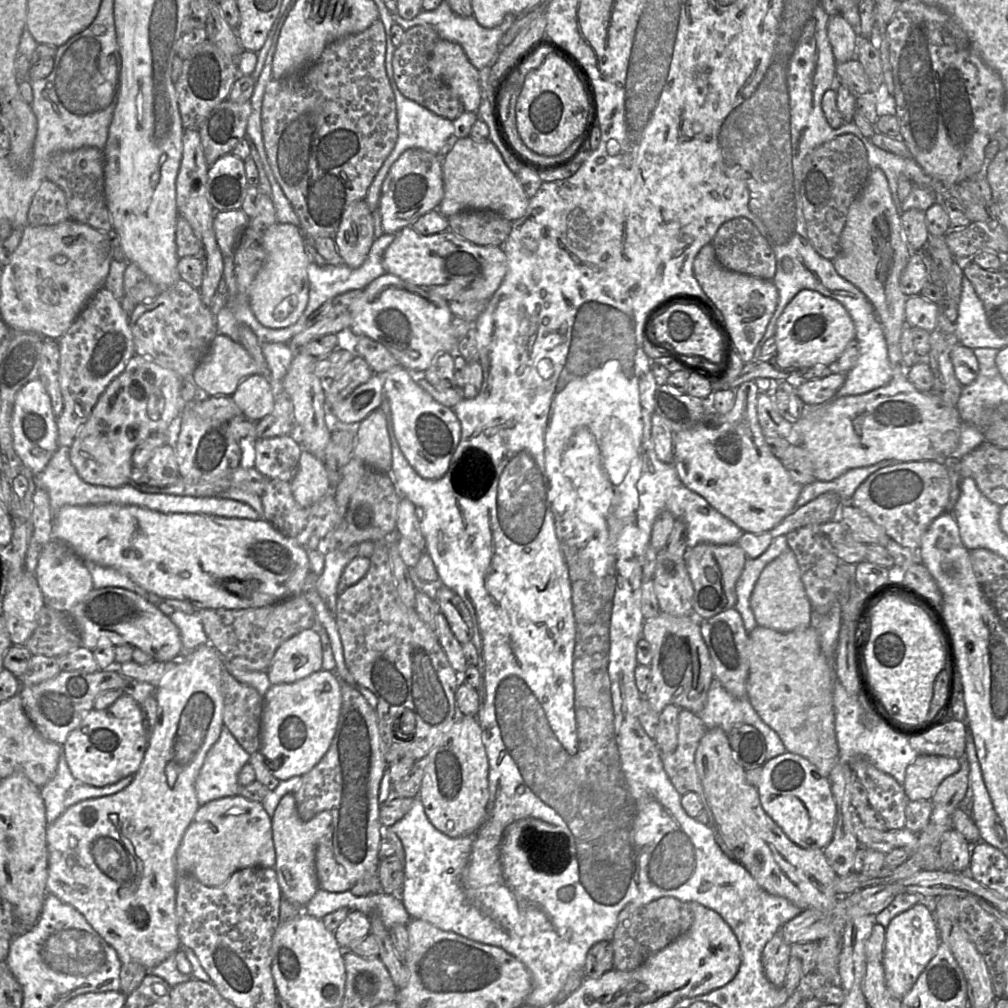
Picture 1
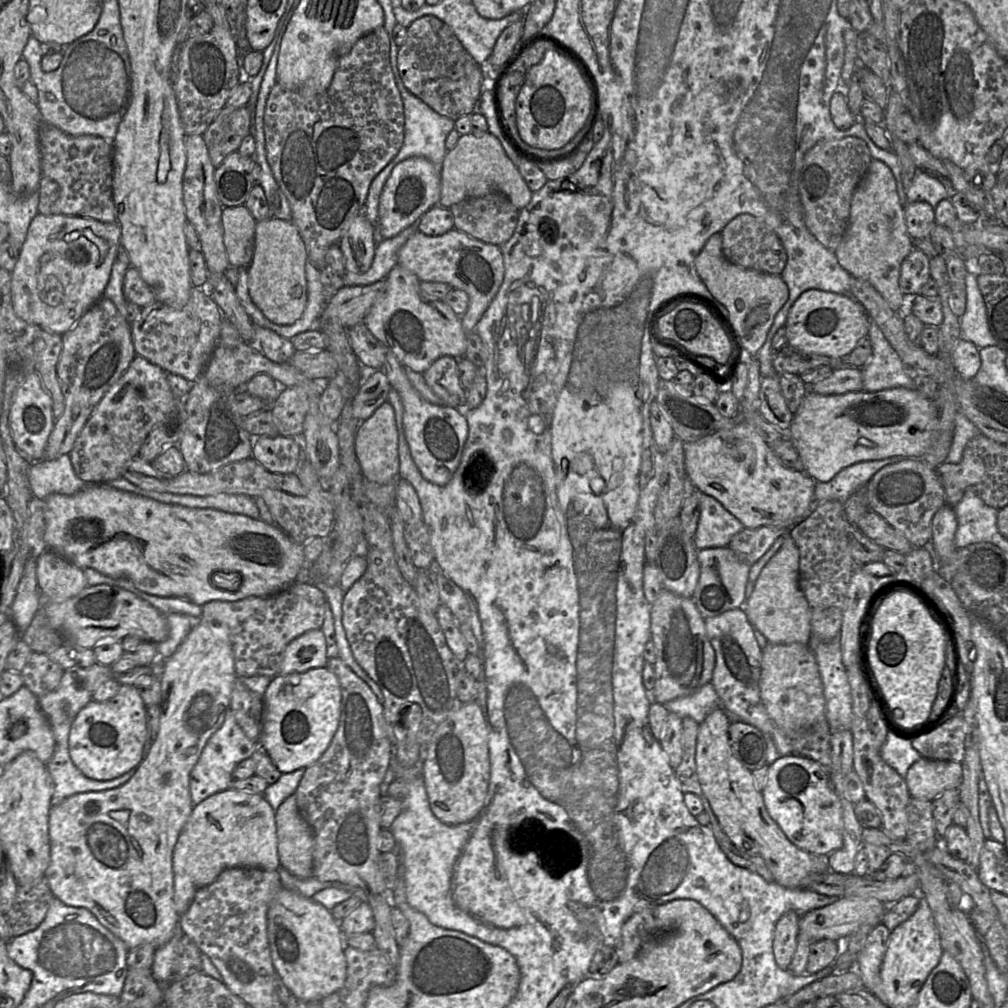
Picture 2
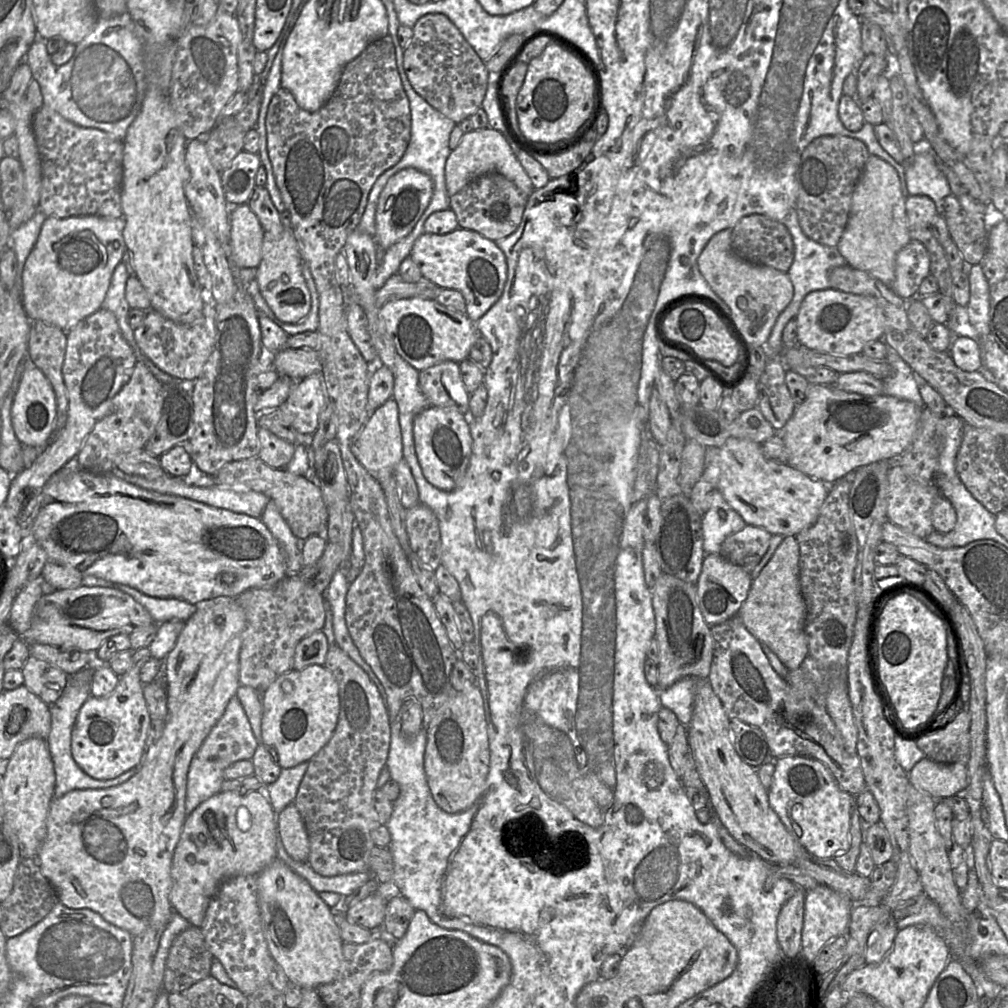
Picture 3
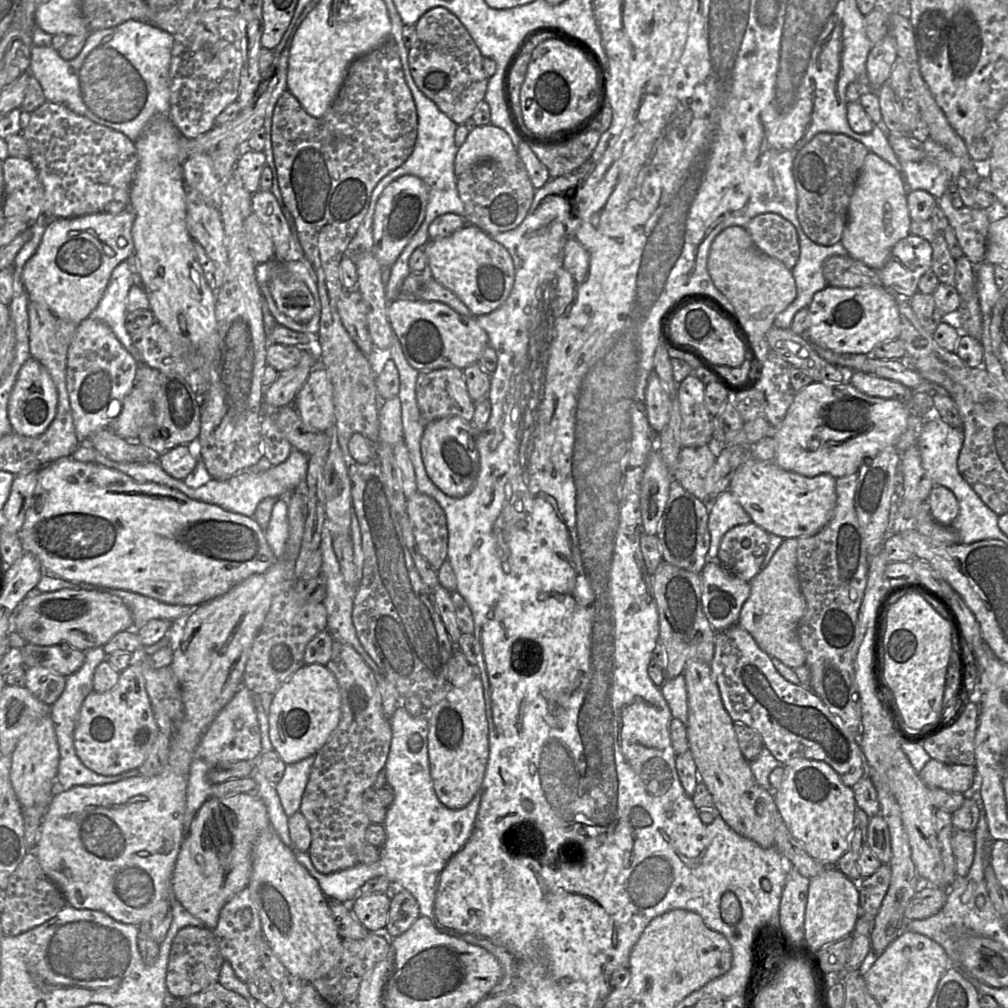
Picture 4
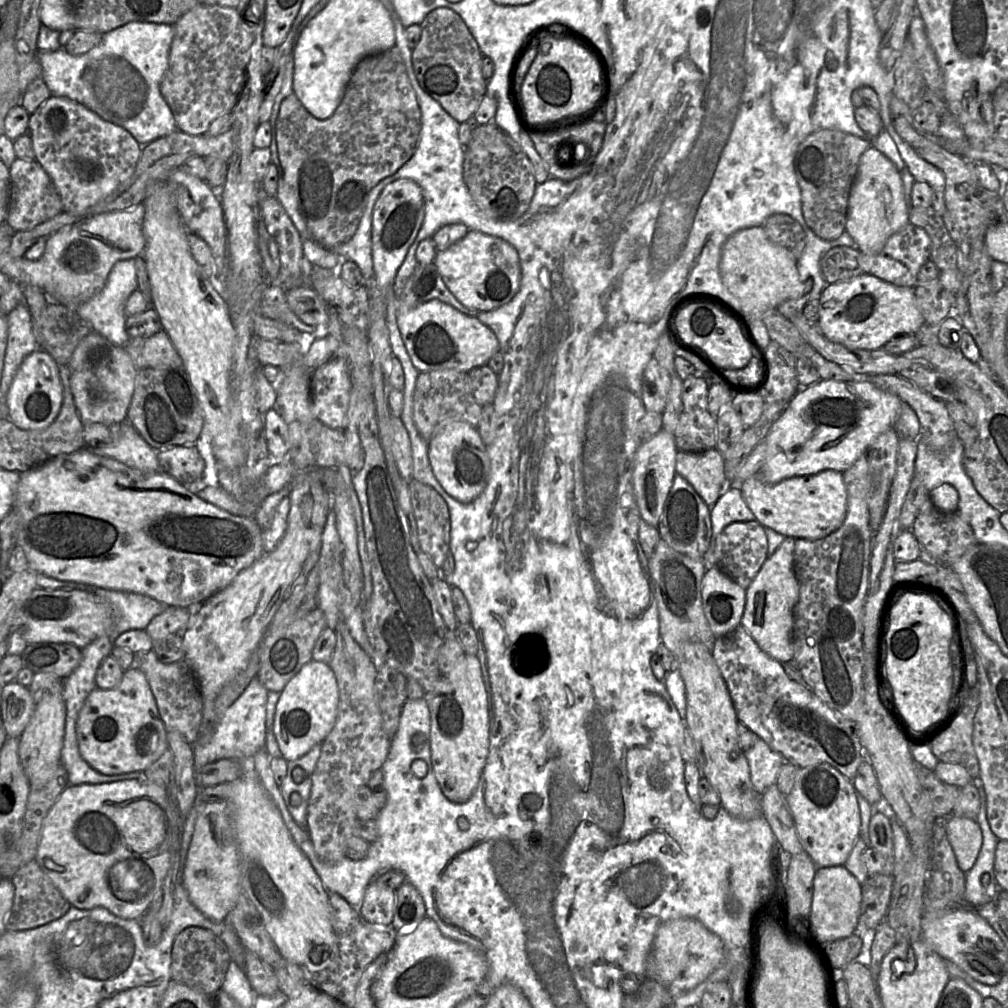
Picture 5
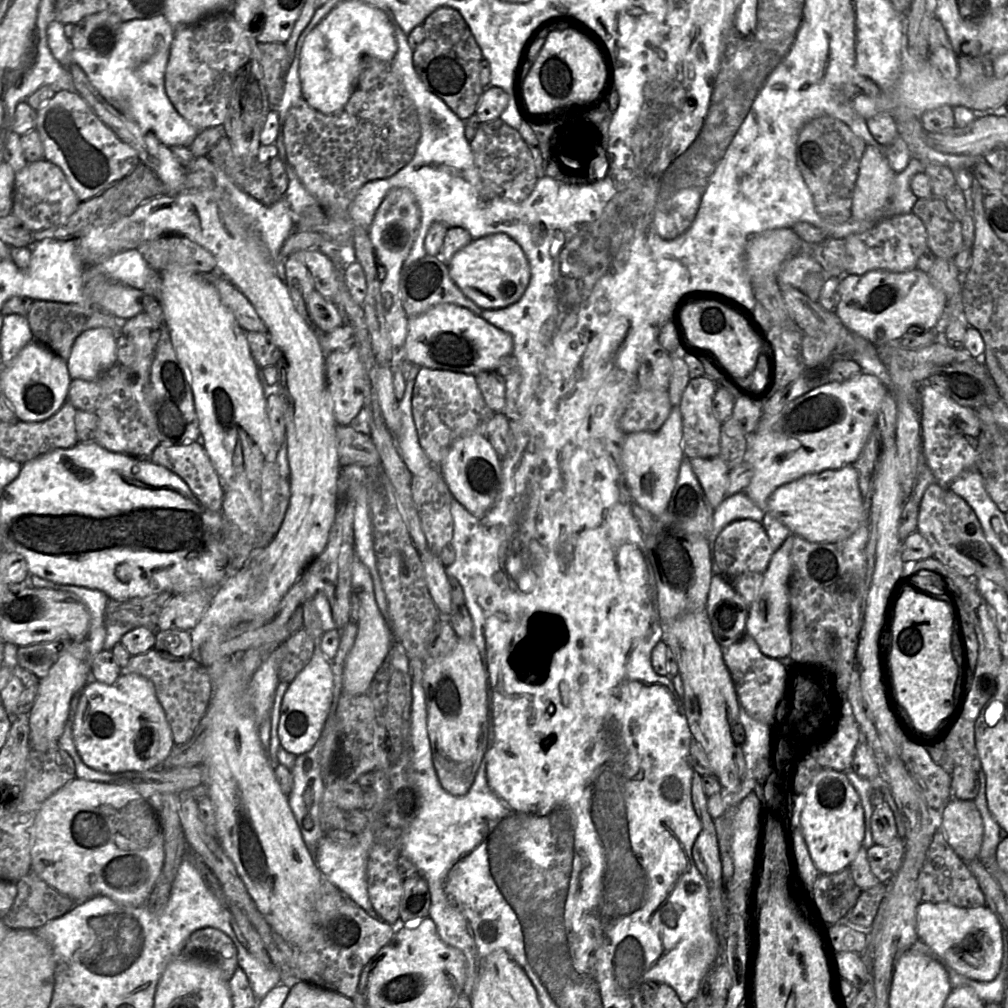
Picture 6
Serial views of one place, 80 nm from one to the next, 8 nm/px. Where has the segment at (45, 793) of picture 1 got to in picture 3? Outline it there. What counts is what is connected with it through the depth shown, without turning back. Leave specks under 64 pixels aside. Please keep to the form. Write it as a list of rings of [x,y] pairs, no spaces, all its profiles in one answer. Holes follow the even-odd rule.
[[[67,684],[60,698],[53,705],[49,705],[51,731],[47,742],[55,770],[54,799],[60,798],[66,793],[76,789],[105,789],[120,785],[132,778],[142,766],[140,763],[136,768],[131,768],[114,779],[97,780],[87,775],[75,762],[71,750],[72,731],[81,707],[90,696],[91,687],[72,687],[70,684]]]

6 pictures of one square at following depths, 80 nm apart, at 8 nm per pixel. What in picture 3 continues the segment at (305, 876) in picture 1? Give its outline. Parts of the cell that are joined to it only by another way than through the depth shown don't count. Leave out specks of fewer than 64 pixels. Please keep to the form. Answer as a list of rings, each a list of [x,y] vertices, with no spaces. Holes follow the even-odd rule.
[[[295,802],[277,814],[278,833],[287,853],[296,861],[308,862],[310,840]]]

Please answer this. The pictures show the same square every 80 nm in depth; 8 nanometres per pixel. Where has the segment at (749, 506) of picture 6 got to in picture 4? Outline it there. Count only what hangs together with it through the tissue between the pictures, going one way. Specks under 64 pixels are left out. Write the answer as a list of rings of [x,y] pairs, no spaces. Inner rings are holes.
[[[729,489],[720,493],[709,508],[708,530],[710,545],[707,561],[717,560],[717,554],[723,535],[736,525],[748,524],[752,521],[750,515],[736,500]]]

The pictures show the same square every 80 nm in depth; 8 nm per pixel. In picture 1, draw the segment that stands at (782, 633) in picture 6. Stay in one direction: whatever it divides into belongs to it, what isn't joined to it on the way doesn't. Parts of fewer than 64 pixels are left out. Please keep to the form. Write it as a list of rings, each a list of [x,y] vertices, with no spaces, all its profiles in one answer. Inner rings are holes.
[[[786,548],[763,569],[754,586],[750,607],[759,626],[789,632],[811,625],[812,607],[801,580],[795,553],[791,548]]]

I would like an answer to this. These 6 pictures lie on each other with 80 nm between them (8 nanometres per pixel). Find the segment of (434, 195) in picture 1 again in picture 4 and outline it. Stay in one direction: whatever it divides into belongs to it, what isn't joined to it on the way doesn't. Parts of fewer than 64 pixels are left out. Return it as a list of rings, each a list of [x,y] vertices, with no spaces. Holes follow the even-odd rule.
[[[403,175],[381,193],[373,219],[373,254],[382,267],[390,268],[422,224],[428,203],[428,188],[414,175]]]

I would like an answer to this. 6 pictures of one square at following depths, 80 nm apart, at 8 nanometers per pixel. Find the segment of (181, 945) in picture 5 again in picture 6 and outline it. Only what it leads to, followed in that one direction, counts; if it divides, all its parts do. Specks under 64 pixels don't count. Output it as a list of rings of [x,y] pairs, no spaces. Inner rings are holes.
[[[213,928],[194,931],[186,940],[181,956],[212,960],[220,967],[226,981],[237,968],[237,951],[233,942]]]

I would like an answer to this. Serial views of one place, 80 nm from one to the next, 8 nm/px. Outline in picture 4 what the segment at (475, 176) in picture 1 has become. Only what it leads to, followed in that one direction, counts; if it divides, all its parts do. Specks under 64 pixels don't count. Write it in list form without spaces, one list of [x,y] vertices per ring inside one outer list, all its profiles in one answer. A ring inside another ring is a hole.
[[[488,124],[471,130],[458,149],[454,162],[456,177],[479,161],[517,162],[520,158],[508,134]]]

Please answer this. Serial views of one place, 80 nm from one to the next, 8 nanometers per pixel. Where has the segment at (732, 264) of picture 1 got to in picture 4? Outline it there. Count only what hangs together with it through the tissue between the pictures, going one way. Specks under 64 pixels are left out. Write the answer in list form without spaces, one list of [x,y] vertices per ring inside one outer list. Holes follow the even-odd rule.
[[[763,213],[752,218],[744,227],[759,251],[779,260],[790,270],[795,267],[800,245],[791,222],[776,213]]]

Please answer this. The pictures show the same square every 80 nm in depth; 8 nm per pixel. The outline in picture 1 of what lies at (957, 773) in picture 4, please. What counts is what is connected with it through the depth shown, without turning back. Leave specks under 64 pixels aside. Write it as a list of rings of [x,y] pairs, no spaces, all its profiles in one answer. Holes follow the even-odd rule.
[[[918,755],[906,770],[904,788],[909,801],[931,801],[942,781],[959,770],[956,758]]]

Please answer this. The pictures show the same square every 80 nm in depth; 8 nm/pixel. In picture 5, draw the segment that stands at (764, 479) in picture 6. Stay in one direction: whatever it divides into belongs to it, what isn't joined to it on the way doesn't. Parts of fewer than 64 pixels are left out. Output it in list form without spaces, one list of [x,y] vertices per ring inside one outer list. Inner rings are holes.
[[[855,376],[849,381],[819,380],[808,387],[799,385],[799,391],[765,437],[767,458],[759,475],[765,482],[775,484],[787,478],[813,475],[824,470],[845,472],[881,433],[895,427],[901,408],[902,401],[895,394],[877,388],[866,376]]]

